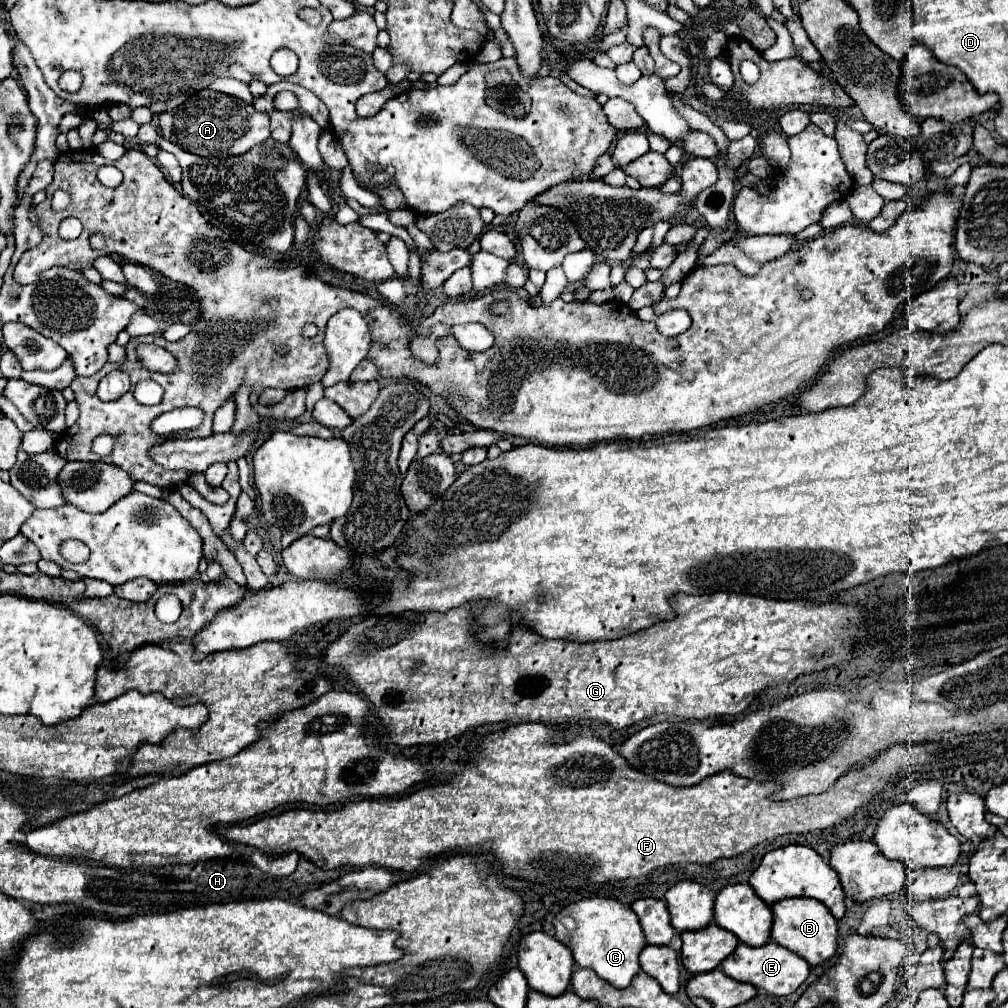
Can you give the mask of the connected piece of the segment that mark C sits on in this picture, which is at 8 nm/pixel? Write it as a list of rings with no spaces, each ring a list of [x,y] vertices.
[[[588,897],[566,905],[554,919],[556,939],[572,949],[574,961],[580,967],[592,969],[600,979],[616,989],[626,989],[640,973],[640,953],[648,945],[640,921],[632,909],[606,897]]]

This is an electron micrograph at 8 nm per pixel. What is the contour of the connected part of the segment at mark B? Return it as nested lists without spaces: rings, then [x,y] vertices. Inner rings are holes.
[[[806,897],[782,901],[776,907],[772,907],[774,913],[774,925],[772,925],[772,941],[778,945],[794,951],[796,955],[802,955],[810,967],[826,963],[830,957],[836,955],[838,949],[838,923],[832,917],[832,913],[826,909],[826,905],[818,901],[810,901]]]

